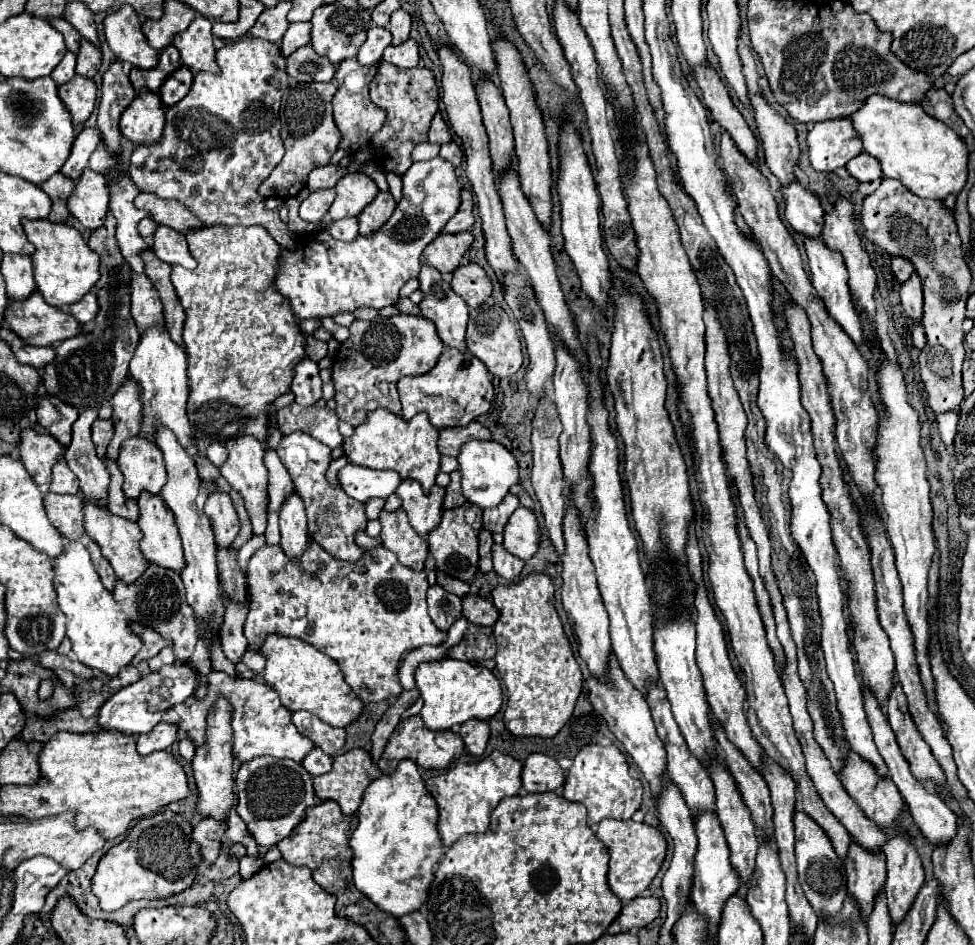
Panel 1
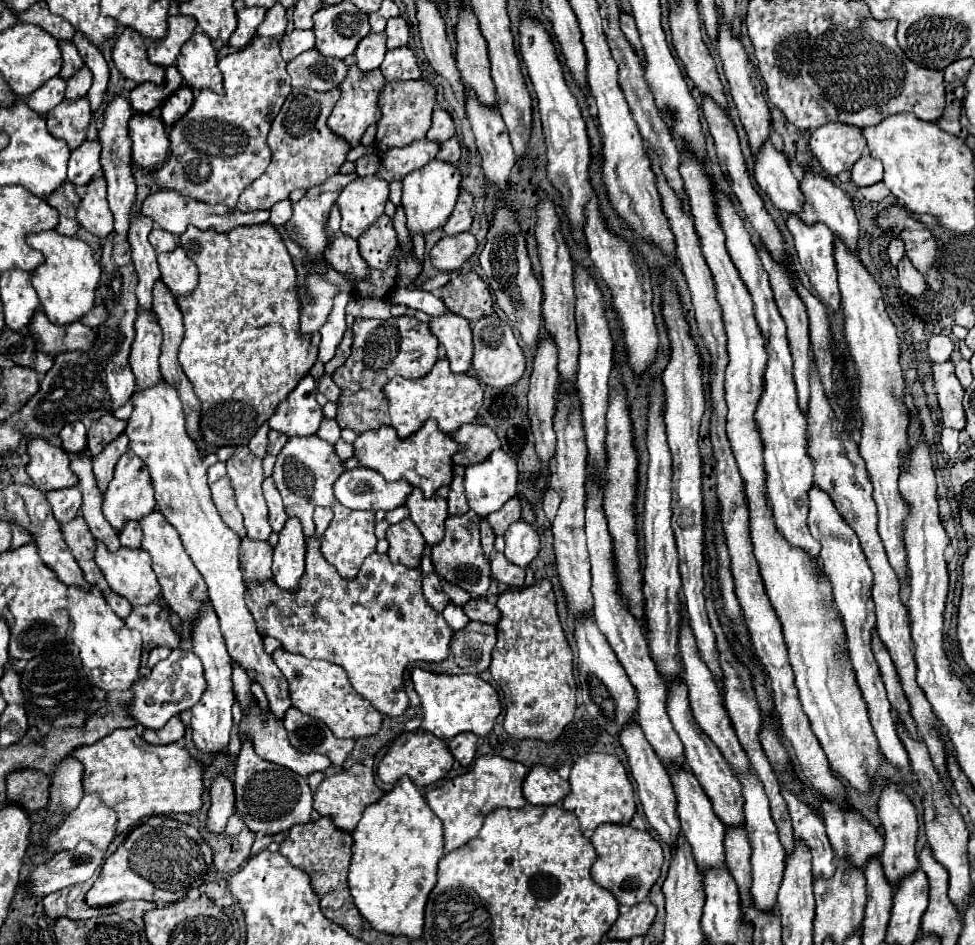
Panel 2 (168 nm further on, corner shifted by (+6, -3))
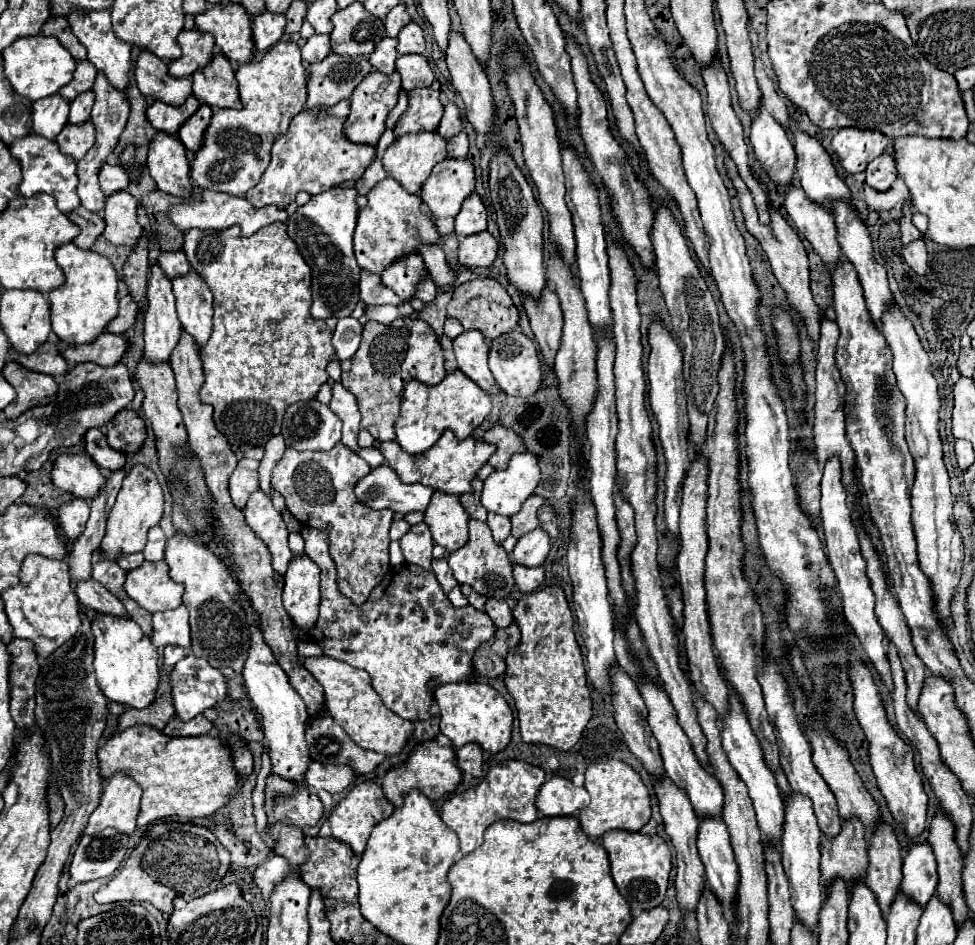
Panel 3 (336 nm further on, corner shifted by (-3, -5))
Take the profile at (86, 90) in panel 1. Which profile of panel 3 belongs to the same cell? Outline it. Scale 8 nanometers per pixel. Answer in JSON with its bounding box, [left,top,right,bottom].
[56,121,94,161]

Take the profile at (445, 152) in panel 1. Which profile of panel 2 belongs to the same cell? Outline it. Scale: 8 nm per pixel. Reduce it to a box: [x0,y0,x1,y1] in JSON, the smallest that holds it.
[437,137,461,163]

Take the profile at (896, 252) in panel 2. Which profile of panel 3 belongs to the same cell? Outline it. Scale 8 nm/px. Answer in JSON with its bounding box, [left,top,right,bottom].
[900,201,922,245]

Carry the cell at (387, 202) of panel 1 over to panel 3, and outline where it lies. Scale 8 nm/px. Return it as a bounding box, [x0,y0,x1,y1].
[380,253,426,301]

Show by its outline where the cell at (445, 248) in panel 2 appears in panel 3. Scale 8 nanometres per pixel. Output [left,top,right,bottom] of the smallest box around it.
[458,233,498,267]

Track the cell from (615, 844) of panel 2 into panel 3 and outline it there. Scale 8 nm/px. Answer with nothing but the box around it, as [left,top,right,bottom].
[602,831,672,913]

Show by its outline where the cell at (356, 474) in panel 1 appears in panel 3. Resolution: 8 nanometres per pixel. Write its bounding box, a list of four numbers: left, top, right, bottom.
[356,463,432,513]

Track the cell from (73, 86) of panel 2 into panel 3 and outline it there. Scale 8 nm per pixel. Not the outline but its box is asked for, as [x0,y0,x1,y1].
[70,91,94,123]

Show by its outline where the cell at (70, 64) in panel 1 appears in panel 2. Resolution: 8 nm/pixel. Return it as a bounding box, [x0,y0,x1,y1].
[25,77,65,117]

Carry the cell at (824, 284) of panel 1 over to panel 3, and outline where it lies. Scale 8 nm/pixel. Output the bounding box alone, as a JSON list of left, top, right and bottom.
[784,185,840,271]

